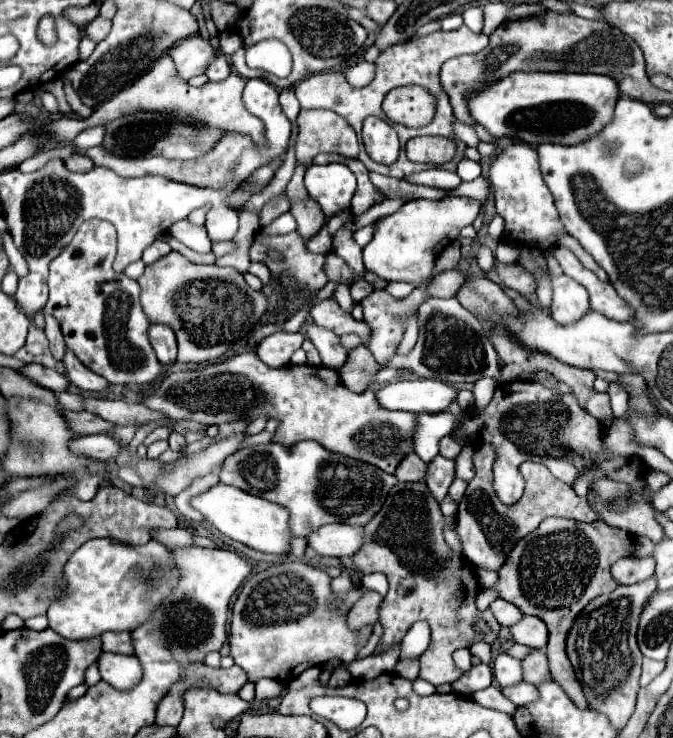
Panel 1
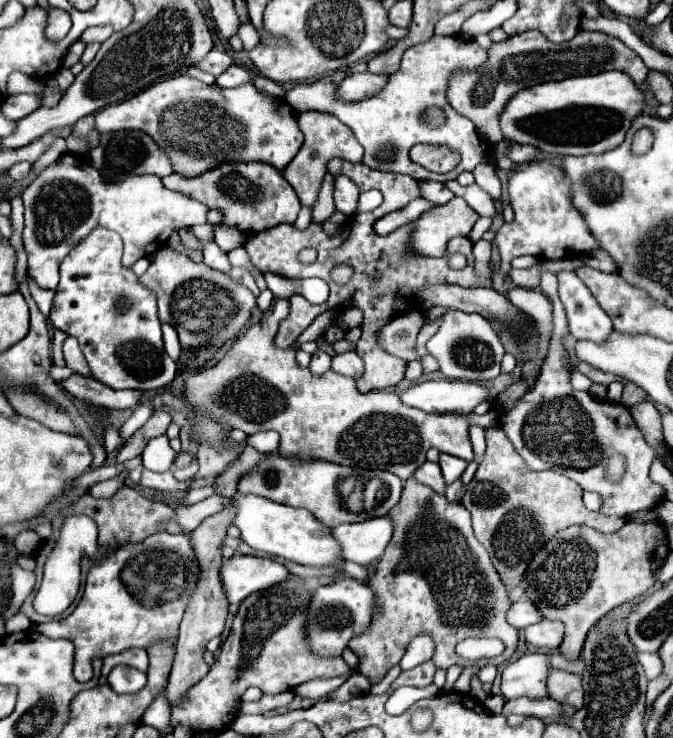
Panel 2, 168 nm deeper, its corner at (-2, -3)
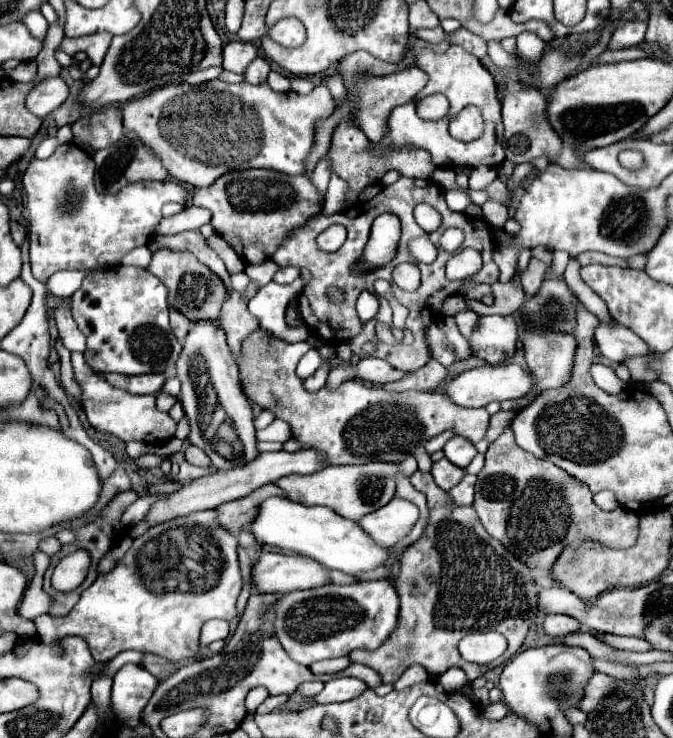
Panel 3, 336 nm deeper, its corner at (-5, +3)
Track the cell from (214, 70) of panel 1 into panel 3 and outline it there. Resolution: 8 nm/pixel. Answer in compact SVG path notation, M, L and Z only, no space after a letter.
M257 57L257 61L251 61L249 67L245 69L243 77L245 77L245 83L251 83L251 85L259 85L267 79L267 73L271 71L271 65L267 59L263 57Z

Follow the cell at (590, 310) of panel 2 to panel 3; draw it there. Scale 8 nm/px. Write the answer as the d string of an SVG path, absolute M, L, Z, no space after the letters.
M599 321L599 325L595 327L595 343L601 355L615 363L621 363L627 357L649 353L649 347L645 345L645 341L641 341L641 337L615 321L611 321L609 325Z

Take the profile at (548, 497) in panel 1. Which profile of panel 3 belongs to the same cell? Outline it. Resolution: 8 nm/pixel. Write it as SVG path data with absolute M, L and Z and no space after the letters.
M507 427L495 443L489 445L485 453L485 467L477 475L475 485L475 501L473 507L479 515L479 521L483 523L485 531L495 537L505 549L509 549L519 561L523 561L529 569L551 569L553 561L557 559L557 553L575 539L581 539L587 535L589 539L601 541L605 545L613 547L629 547L637 539L637 525L639 517L629 509L615 509L615 511L603 511L599 509L593 499L591 491L585 483L577 481L575 477L569 477L563 469L553 465L547 459L537 459L529 451L521 449L515 443L513 431Z

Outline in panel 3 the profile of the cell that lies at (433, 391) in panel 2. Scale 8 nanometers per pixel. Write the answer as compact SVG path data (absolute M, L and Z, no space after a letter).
M485 365L479 369L465 371L453 379L447 381L447 385L441 389L441 393L455 405L461 407L485 407L491 401L505 401L505 399L519 399L533 387L533 377L525 373L519 365Z

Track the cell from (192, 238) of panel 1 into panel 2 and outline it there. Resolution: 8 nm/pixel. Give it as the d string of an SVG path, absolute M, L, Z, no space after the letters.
M202 243L204 245L204 263L216 271L222 271L222 273L228 273L230 271L230 263L228 263L228 257L226 253L214 243Z

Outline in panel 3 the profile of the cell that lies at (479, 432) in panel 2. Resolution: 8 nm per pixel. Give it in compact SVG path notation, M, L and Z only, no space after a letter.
M499 411L499 413L491 415L485 441L487 441L487 443L493 443L493 441L499 437L499 433L501 433L505 427L509 427L509 421L511 421L513 417L515 417L513 411Z

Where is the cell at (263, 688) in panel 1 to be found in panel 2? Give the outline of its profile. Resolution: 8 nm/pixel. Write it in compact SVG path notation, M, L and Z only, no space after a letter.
M286 691L286 693L280 693L280 695L264 695L256 703L242 701L238 715L264 714L271 710L280 709L280 707L286 707L292 699L294 699L294 693L292 691Z

